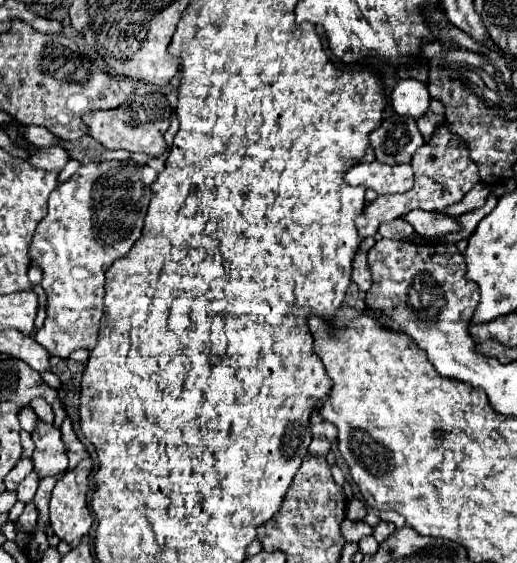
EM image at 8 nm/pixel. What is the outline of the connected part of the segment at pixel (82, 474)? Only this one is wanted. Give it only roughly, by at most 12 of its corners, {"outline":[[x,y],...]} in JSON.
{"outline":[[93,461],[65,473],[51,493],[51,527],[71,547],[89,533]]}

